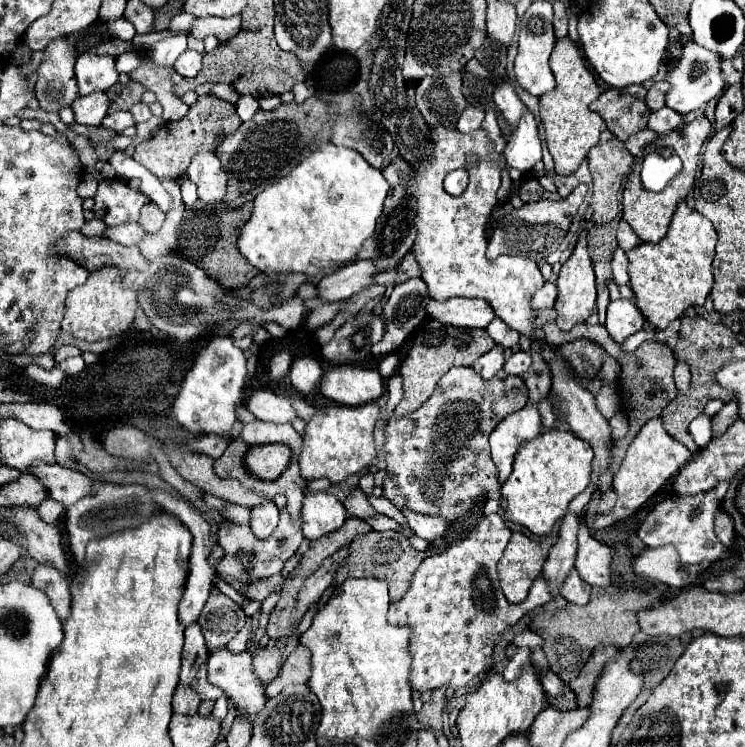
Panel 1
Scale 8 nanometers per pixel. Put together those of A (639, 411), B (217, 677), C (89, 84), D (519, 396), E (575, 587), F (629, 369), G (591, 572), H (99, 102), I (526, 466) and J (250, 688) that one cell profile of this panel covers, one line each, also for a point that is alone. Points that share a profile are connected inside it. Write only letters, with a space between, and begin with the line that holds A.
A F
B J
C
D
E
G
H
I

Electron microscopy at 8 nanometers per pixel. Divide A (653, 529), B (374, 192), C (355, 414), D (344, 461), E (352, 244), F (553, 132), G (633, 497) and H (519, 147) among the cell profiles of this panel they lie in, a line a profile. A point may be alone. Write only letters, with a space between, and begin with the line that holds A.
A
B E
C D
F
G
H

